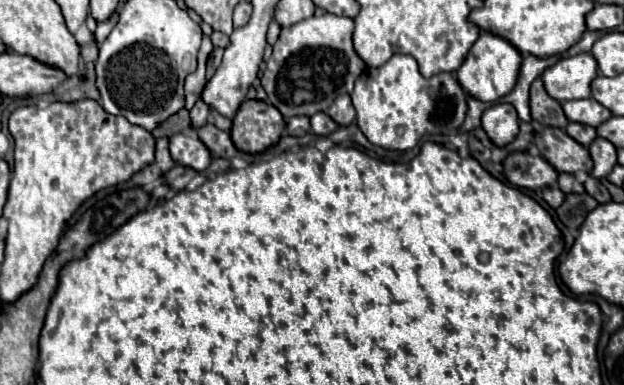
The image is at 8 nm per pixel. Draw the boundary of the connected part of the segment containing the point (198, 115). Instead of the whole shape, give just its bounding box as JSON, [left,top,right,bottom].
[190,98,208,126]

